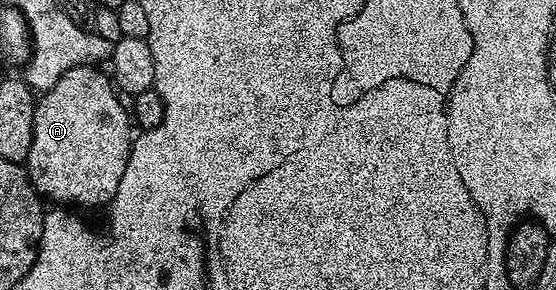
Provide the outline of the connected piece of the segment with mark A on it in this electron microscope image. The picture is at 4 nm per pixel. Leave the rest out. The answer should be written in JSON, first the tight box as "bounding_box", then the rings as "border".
{"bounding_box":[23,64,135,208],"border":[[[91,64],[67,70],[67,74],[63,74],[63,78],[59,78],[59,82],[51,86],[51,90],[40,93],[37,100],[33,141],[23,168],[38,197],[46,201],[54,200],[57,203],[54,205],[57,206],[73,206],[69,204],[82,204],[85,208],[97,208],[100,204],[101,207],[108,206],[115,198],[115,190],[119,190],[123,170],[127,170],[127,158],[129,151],[133,149],[135,139],[135,132],[131,127],[131,112],[126,105],[125,108],[121,105],[122,97],[112,79],[100,71],[102,71],[100,67]]]}

